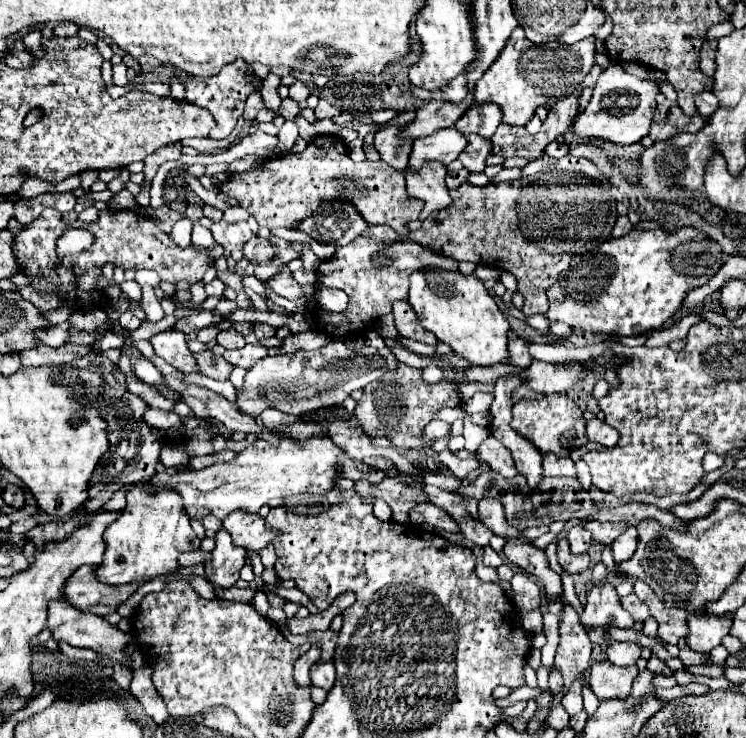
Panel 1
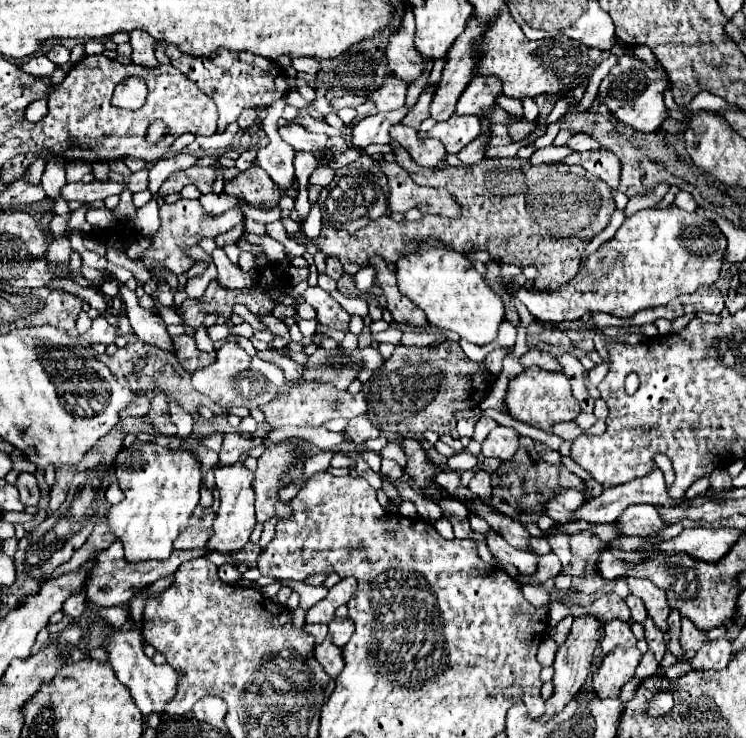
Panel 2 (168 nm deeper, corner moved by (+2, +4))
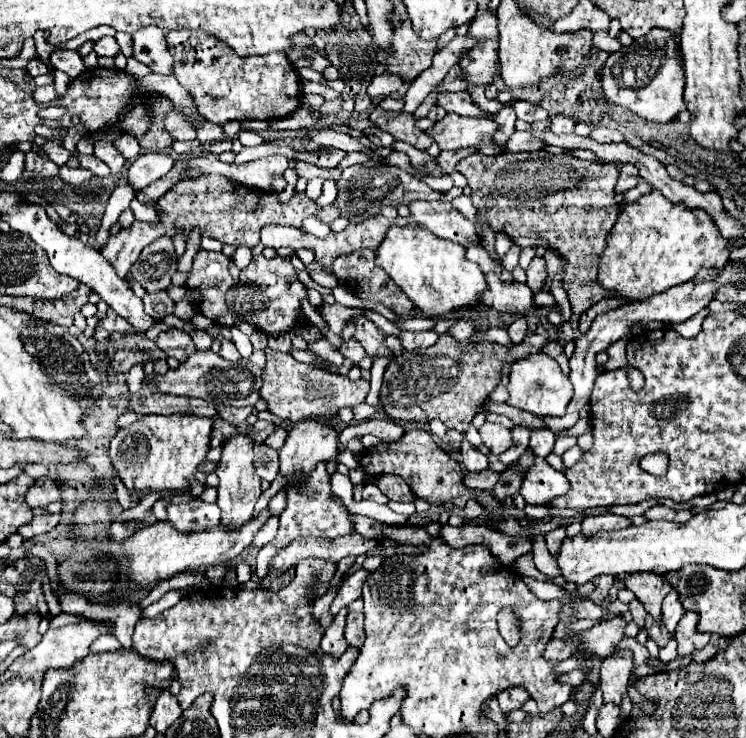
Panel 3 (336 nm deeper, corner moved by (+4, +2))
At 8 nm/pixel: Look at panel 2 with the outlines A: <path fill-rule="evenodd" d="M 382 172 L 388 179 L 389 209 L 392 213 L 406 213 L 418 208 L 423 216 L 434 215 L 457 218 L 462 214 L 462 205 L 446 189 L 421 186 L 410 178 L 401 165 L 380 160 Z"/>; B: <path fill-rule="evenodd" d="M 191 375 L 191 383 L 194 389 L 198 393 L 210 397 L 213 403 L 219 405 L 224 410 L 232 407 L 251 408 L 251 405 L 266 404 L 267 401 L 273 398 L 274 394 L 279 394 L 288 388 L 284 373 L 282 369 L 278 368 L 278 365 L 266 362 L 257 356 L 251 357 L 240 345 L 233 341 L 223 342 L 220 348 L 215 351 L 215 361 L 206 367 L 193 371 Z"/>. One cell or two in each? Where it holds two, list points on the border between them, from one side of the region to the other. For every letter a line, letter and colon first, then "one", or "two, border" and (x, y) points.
A: one
B: one

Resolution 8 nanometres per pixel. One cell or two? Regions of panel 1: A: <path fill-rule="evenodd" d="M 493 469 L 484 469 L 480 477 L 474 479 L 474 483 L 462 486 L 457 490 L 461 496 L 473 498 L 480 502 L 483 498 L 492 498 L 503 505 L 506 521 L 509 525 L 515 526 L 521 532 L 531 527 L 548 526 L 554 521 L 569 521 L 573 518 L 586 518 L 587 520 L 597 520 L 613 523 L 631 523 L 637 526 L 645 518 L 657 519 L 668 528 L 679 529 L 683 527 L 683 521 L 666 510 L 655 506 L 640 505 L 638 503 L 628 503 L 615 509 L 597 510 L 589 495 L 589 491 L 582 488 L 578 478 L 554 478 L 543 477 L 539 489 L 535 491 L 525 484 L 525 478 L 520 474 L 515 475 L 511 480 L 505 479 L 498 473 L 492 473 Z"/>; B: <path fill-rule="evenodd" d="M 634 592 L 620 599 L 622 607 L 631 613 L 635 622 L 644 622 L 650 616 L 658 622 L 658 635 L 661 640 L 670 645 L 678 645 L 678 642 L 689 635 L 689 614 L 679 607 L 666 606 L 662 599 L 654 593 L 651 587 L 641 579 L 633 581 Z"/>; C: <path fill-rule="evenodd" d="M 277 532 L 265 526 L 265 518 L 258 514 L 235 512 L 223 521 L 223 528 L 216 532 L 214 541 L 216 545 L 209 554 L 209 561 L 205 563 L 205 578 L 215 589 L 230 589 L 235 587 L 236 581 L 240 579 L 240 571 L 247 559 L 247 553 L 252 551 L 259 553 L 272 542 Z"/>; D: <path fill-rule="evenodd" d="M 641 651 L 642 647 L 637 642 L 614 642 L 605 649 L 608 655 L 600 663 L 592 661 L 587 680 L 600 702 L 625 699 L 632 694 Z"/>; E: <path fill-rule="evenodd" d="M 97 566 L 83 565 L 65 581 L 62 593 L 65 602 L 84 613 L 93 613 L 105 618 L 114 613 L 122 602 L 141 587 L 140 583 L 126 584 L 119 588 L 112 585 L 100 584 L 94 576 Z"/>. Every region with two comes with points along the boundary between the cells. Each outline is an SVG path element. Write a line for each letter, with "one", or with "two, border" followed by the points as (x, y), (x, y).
A: one
B: two, border (633, 593), (648, 607), (651, 615)
C: two, border (223, 527), (229, 534), (231, 542), (236, 547), (243, 548), (247, 552)
D: two, border (605, 658), (619, 666), (635, 666)
E: one

